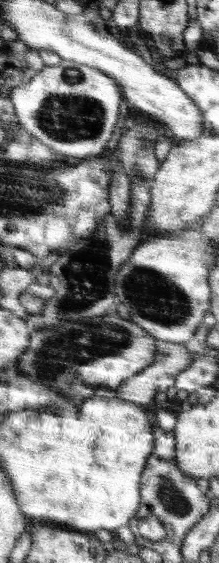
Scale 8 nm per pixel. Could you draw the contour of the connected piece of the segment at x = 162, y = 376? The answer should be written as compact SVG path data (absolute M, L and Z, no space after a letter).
M158 340L153 365L108 394L116 394L117 399L126 402L148 404L157 392L172 387L176 376L186 370L193 360L193 354L184 345Z

